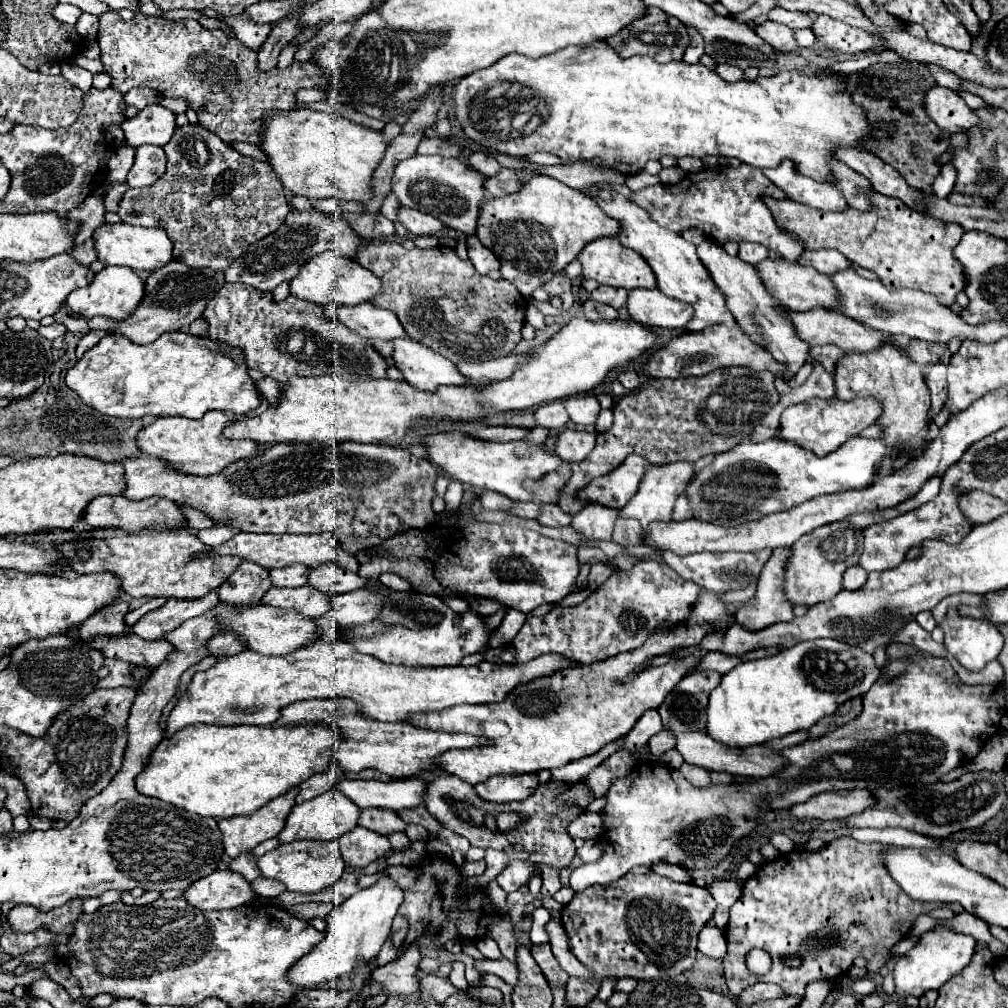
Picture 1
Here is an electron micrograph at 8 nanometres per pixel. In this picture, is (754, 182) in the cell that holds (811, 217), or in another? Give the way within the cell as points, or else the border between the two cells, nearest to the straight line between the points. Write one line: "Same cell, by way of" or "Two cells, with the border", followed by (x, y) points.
Two cells, with the border (786, 199), (762, 197), (762, 201), (773, 213), (777, 226), (781, 227), (786, 233), (794, 235), (797, 240), (800, 240), (805, 250)

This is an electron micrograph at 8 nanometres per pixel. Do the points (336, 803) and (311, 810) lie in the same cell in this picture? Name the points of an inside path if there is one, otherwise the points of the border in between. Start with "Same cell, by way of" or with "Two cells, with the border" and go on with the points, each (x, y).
Same cell, by way of (324, 812)

